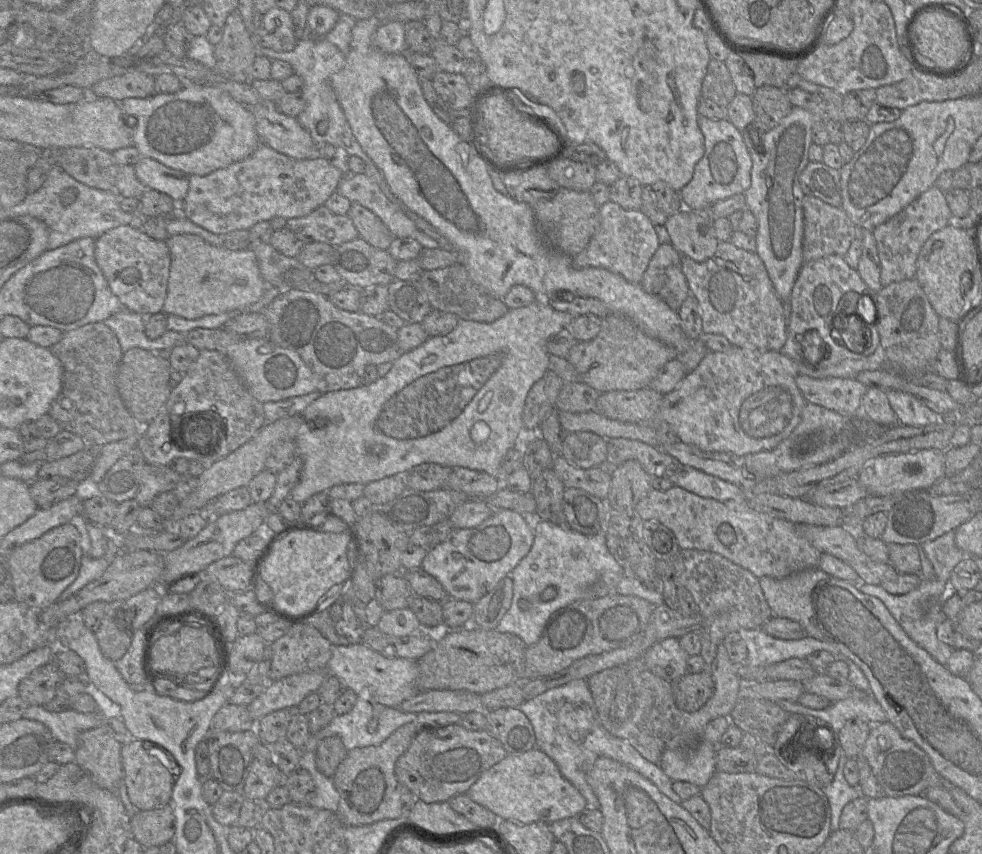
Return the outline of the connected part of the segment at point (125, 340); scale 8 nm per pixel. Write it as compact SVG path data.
M130 310L115 313L102 321L117 336L122 352L131 348L142 348L148 351L172 349L176 344L186 343L184 335L167 330L160 337L150 339L145 334L145 320L152 314L139 314Z

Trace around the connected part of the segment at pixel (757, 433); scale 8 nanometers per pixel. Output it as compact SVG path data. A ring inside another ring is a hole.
M731 347L726 352L708 351L698 366L681 380L673 391L663 395L662 403L650 425L667 424L673 428L679 441L683 444L692 445L705 452L725 452L736 456L755 454L774 449L782 440L787 438L798 425L806 400L802 396L796 384L799 375L795 363L779 351L766 351L755 348Z

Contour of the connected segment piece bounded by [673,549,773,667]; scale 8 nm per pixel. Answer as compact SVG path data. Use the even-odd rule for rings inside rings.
M681 550L673 559L673 580L693 596L702 618L700 656L709 667L714 661L719 644L731 632L739 629L758 629L769 621L773 613L764 597L759 579L750 571L721 556L704 550Z

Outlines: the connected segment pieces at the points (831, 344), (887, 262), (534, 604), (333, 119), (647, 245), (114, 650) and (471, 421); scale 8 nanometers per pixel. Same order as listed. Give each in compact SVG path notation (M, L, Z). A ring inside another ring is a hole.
M829 255L818 260L803 263L797 274L789 299L791 313L787 324L786 341L792 340L796 336L796 340L800 342L805 332L809 330L817 331L827 345L828 352L826 352L826 356L822 360L813 365L816 369L825 369L837 365L845 359L861 359L867 357L880 345L880 338L875 324L876 313L874 314L874 322L868 324L868 329L871 333L871 344L862 353L852 353L833 339L832 321L836 315L839 300L845 293L850 291L854 291L861 296L868 295L872 301L873 308L875 307L877 293L872 292L867 287L857 270L850 268L843 256Z
M936 186L930 187L899 213L873 230L880 260L880 283L882 287L892 282L915 278L917 259L926 240L936 231L954 221L945 193Z
M539 521L534 529L534 542L529 553L518 563L509 575L513 581L513 598L510 609L506 612L495 628L500 633L510 633L523 640L527 647L536 644L546 627L549 618L559 609L569 604L589 598L589 588L595 583L604 583L608 588L620 595L632 595L647 600L655 607L664 604L660 591L649 588L637 578L624 577L623 568L617 563L608 550L606 533L600 531L593 536L587 536L568 527L561 527L548 521ZM547 587L554 587L557 596L551 601L542 601L541 593Z
M340 13L334 28L323 38L314 38L311 36L301 37L291 51L276 51L266 48L255 41L255 52L256 56L261 55L270 60L278 59L287 62L293 68L294 74L297 74L302 78L303 87L300 92L305 101L305 108L296 119L300 125L310 133L314 143L316 145L330 143L336 148L343 149L345 153L349 155L355 155L361 158L366 166L365 174L376 182L385 194L392 195L392 191L390 190L382 172L364 152L353 135L351 127L336 99L335 92L330 83L331 75L338 72L344 66L346 54L350 48L352 40L352 29L356 21L357 20L350 15ZM321 120L328 122L328 129L323 134L320 134L317 129L317 124Z
M609 200L599 207L600 225L588 245L573 258L579 268L604 268L633 284L640 284L660 243L652 222L641 210L626 210Z
M123 601L107 603L106 613L101 620L100 626L95 632L102 654L112 662L118 661L129 649L133 631L119 629L114 622L114 615Z
M538 298L528 306L509 309L502 317L491 323L460 320L457 326L448 334L429 337L417 348L403 353L392 362L389 372L384 377L379 377L373 383L361 385L353 389L322 394L308 405L301 414L305 419L305 424L301 427L294 441L296 444L296 456L303 460L303 468L300 479L291 490L290 496L296 502L303 504L313 495L328 491L333 486L347 483L366 485L389 476L403 475L411 468L422 463L435 463L451 468L465 467L471 470L482 471L496 477L503 483L507 476L502 471L502 460L506 453L516 447L522 438L526 436L523 428L522 413L527 394L531 387L549 370L550 355L546 348L547 341L551 336L566 329L574 318L570 313L555 310L547 301Z

